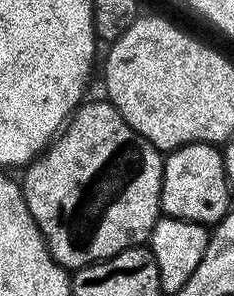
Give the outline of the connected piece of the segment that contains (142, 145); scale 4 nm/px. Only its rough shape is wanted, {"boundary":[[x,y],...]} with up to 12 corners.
{"boundary":[[82,102],[21,192],[66,269],[142,246],[162,152]]}

